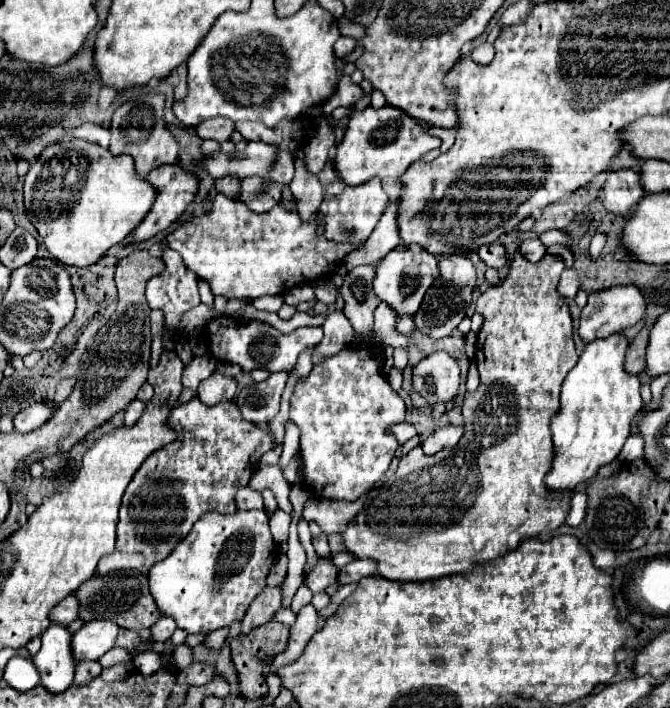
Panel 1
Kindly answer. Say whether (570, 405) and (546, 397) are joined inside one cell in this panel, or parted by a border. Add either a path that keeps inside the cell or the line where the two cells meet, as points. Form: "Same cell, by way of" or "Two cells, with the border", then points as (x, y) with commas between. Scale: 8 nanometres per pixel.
Two cells, with the border (544, 480), (549, 470), (551, 470), (551, 462), (553, 462), (550, 421), (559, 411), (563, 382), (567, 374), (577, 365), (579, 357)

